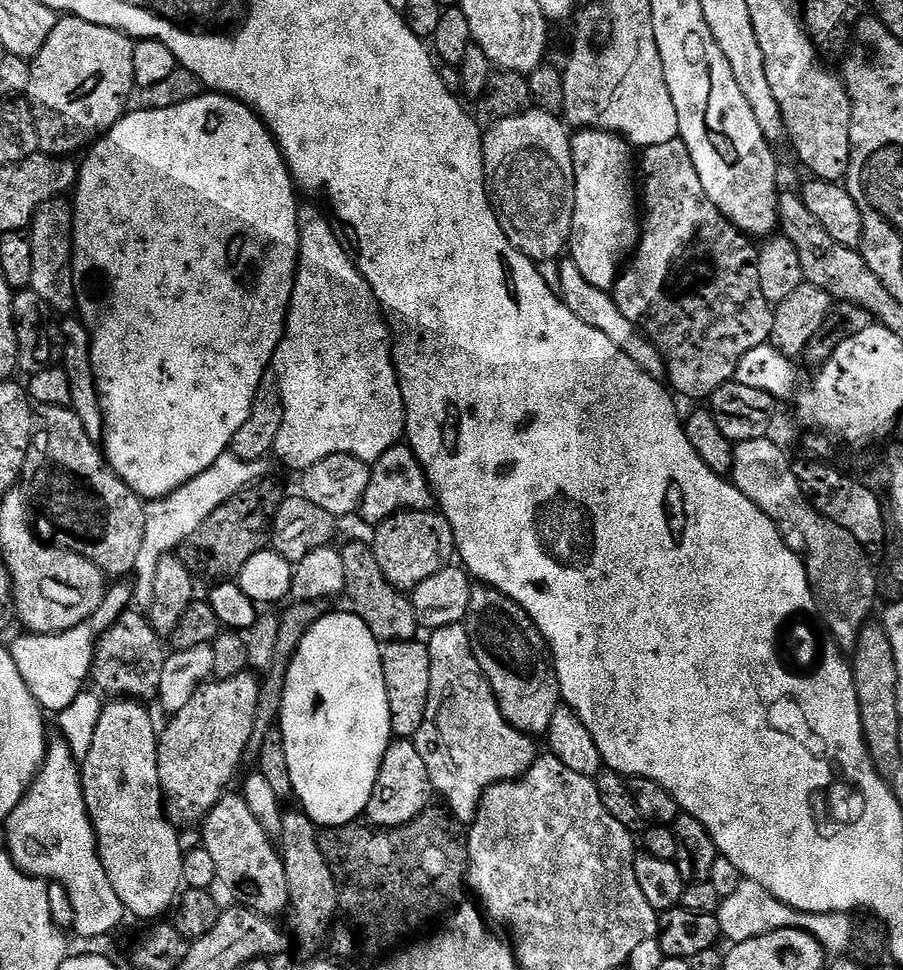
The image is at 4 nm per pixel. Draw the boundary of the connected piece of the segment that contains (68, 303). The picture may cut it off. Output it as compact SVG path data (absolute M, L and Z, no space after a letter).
M57 198L54 200L50 200L43 204L42 206L38 206L38 210L34 214L34 218L32 219L32 223L30 225L30 239L32 241L32 249L34 250L34 274L32 275L32 286L31 291L36 292L38 294L38 298L42 298L42 302L46 302L50 305L53 310L53 313L61 314L60 312L68 312L64 314L72 314L77 311L76 306L76 284L72 280L72 213L74 211L73 205L71 203L67 204L67 199Z

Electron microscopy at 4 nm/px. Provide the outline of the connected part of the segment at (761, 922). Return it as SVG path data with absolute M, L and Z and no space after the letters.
M741 879L738 890L734 890L734 894L721 899L720 909L716 912L716 917L720 923L721 937L732 944L741 944L750 938L758 938L762 934L770 934L774 930L801 928L803 932L813 936L824 948L825 953L828 954L832 954L832 952L840 952L836 954L847 953L851 946L852 931L854 929L853 917L847 912L803 912L802 910L794 910L790 906L786 906L778 898L774 898L774 894L770 894L770 890L758 886L758 882L745 879Z

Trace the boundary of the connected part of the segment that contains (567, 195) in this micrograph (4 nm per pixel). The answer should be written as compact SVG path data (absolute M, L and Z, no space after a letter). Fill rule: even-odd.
M529 110L499 120L483 137L484 184L506 238L531 260L563 257L574 226L576 197L572 136L565 121L551 112Z

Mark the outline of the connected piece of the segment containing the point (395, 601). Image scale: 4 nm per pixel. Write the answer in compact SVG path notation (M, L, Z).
M352 540L345 548L339 549L342 558L342 570L346 570L344 592L350 603L351 611L356 613L366 626L370 626L370 634L379 640L381 645L393 644L399 640L414 640L418 636L418 625L411 599L399 588L392 585L382 574L382 566L378 566L378 558L374 554L371 543Z

